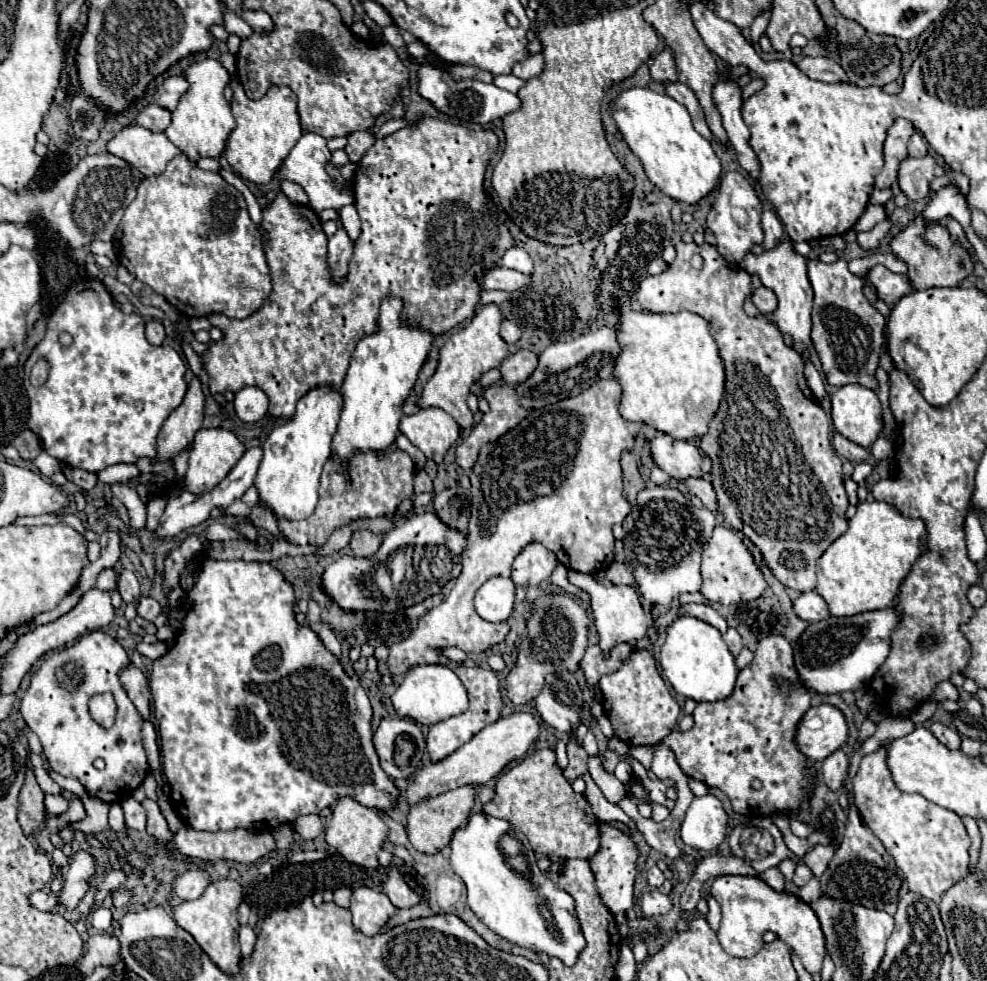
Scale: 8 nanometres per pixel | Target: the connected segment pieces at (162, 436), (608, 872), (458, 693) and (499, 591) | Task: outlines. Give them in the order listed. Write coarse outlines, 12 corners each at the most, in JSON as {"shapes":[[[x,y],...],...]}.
{"shapes":[[[195,376],[159,432],[157,458],[173,458],[203,428]],[[601,824],[589,858],[603,904],[633,908],[641,856],[631,834]],[[449,666],[411,668],[391,702],[423,726],[469,708]],[[489,578],[475,594],[477,614],[505,622],[513,612],[511,578]]]}

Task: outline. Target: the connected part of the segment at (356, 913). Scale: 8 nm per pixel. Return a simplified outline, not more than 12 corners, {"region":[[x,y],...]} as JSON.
{"region":[[353,890],[355,928],[375,936],[397,912],[383,892]]}

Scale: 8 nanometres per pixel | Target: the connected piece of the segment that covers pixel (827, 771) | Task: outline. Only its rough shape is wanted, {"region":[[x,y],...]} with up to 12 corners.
{"region":[[837,750],[821,764],[829,790],[843,786],[849,758]]}

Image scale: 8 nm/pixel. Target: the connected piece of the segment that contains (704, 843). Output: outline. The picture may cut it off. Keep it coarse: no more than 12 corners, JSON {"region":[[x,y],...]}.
{"region":[[713,794],[693,798],[679,834],[695,850],[717,850],[727,814]]}

